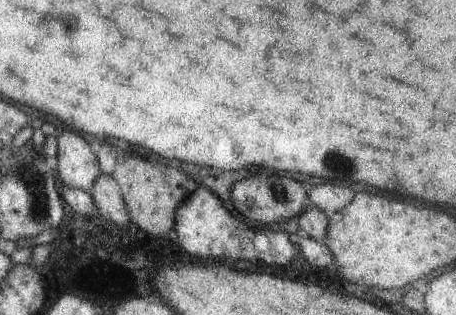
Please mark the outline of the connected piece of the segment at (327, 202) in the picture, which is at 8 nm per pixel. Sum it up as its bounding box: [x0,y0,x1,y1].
[307,185,352,213]

